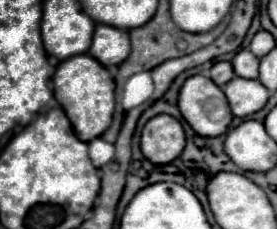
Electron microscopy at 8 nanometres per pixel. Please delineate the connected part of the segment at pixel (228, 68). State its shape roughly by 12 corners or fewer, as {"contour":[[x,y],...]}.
{"contour":[[216,62],[210,78],[218,86],[234,78],[230,62]]}

